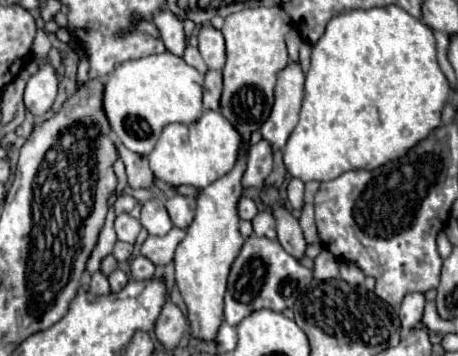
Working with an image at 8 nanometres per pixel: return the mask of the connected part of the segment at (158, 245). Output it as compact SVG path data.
M173 227L163 237L149 235L147 241L141 245L141 255L145 255L153 265L167 265L173 261L173 253L183 237L185 237L185 231L179 227Z

